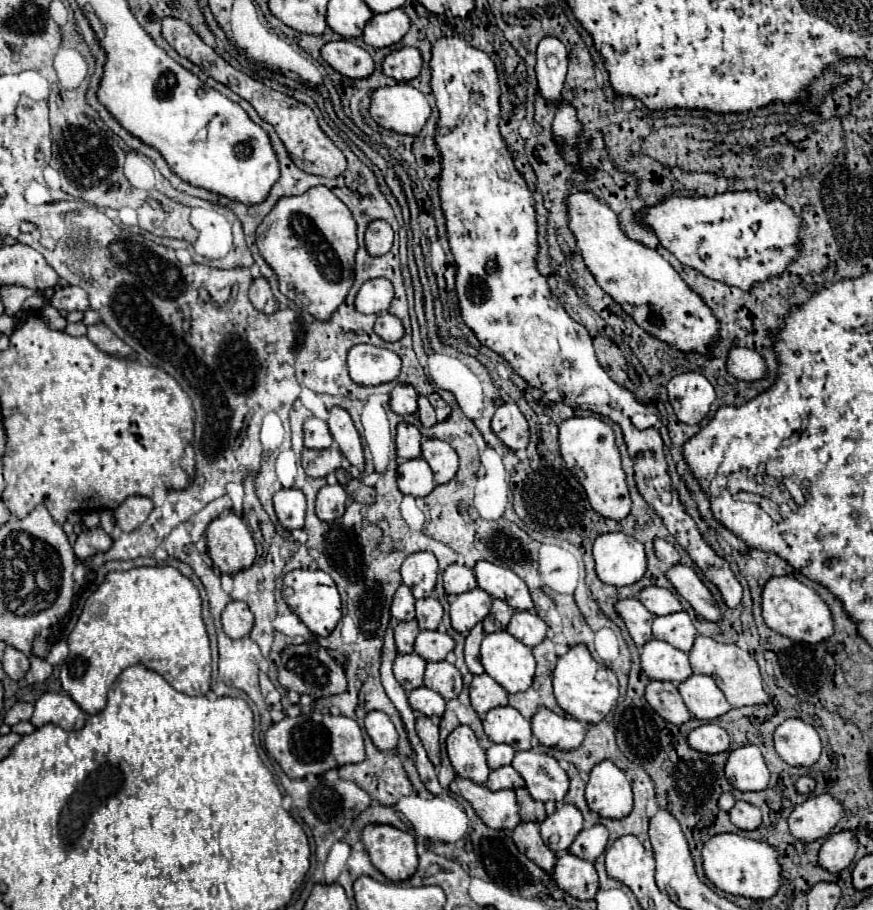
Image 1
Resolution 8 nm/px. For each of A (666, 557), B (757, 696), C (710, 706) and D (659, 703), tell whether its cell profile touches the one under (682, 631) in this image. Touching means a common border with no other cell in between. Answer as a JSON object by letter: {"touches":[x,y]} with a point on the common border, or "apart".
{"A":"apart","B":{"touches":[692,644]},"C":"apart","D":"apart"}

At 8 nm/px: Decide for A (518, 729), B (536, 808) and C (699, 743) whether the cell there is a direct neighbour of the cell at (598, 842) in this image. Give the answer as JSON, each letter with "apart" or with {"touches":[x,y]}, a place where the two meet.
{"A":"apart","B":"apart","C":"apart"}

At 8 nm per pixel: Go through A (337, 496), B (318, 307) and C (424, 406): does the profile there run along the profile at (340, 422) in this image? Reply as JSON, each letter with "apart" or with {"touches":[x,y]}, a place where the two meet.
{"A":"apart","B":"apart","C":"apart"}

